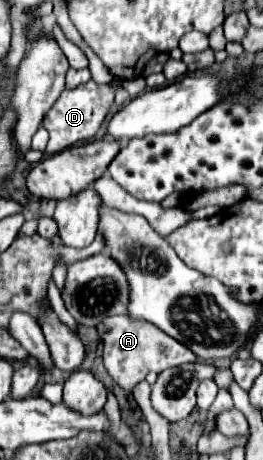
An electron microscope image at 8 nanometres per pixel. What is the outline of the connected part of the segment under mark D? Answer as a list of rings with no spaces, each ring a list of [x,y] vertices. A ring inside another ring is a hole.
[[[114,77],[112,83],[106,85],[98,85],[96,81],[88,81],[86,85],[78,85],[72,91],[62,91],[60,99],[54,103],[54,107],[46,113],[42,125],[48,129],[50,133],[50,141],[46,147],[46,155],[54,155],[60,153],[72,145],[78,145],[82,141],[88,141],[96,135],[96,131],[100,129],[106,113],[110,111],[112,103],[114,103],[114,85],[122,83],[122,79]]]

